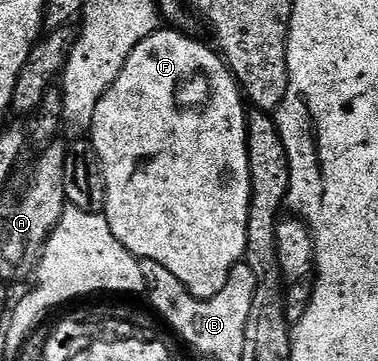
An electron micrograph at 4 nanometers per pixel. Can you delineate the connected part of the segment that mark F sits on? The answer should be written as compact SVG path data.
M156 28L151 35L125 60L125 68L121 68L121 76L113 80L113 84L101 96L97 108L93 112L89 140L95 146L99 161L103 164L103 179L107 185L107 204L105 217L113 228L113 236L121 240L130 254L142 260L148 258L173 272L177 280L194 298L212 298L225 288L231 270L244 261L247 252L247 225L251 208L251 160L247 147L247 116L248 107L245 105L245 94L236 77L231 73L231 67L214 49L210 50L203 42L190 38L190 33L179 28Z

